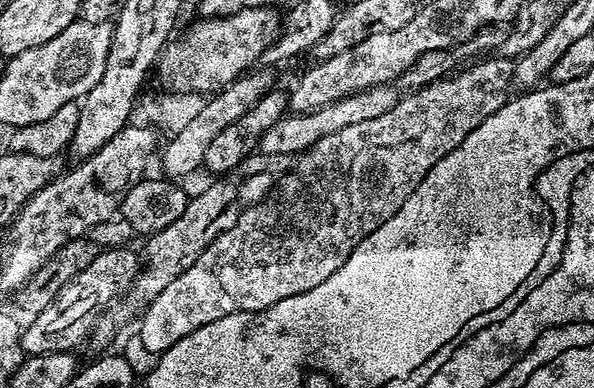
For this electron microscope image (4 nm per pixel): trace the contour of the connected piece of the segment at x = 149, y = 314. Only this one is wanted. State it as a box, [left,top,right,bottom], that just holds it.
[138,58,513,354]

